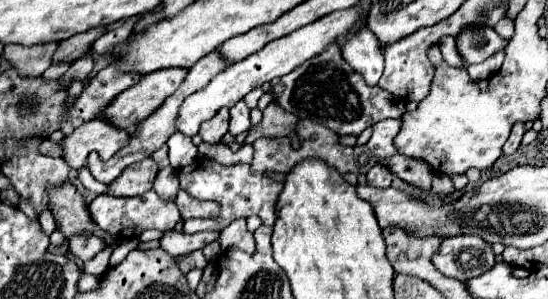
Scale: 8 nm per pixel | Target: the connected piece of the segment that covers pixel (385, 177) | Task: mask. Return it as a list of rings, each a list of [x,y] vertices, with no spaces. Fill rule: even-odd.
[[[374,164],[370,170],[368,170],[368,184],[372,186],[378,186],[378,188],[388,188],[390,182],[392,182],[392,174],[386,166],[382,164]]]

